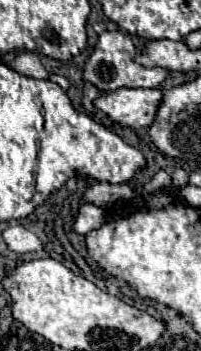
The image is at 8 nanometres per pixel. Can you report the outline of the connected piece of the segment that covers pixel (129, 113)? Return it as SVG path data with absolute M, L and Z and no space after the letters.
M117 89L101 95L95 107L125 127L149 127L161 105L161 89Z

